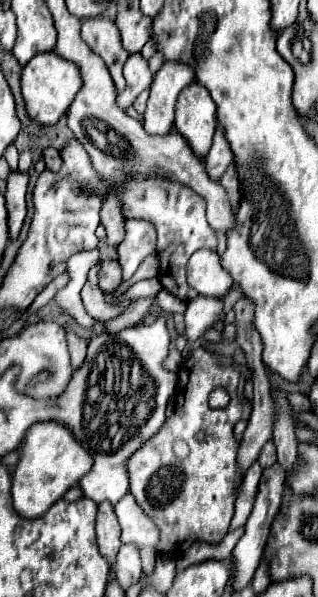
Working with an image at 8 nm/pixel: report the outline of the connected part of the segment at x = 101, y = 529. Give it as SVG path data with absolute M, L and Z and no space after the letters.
M102 502L98 506L98 520L96 520L96 534L98 534L98 546L102 556L108 560L110 566L114 566L114 556L120 548L120 524L114 512L114 506L110 502Z

